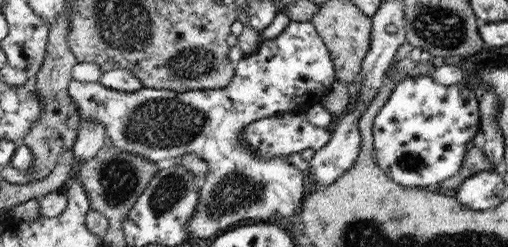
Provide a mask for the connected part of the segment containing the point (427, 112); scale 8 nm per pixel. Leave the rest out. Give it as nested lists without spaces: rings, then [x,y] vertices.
[[[431,76],[407,77],[395,85],[389,100],[377,113],[372,132],[374,161],[391,181],[405,188],[433,190],[435,185],[453,178],[463,168],[469,147],[482,131],[476,94],[465,83],[443,85]]]

